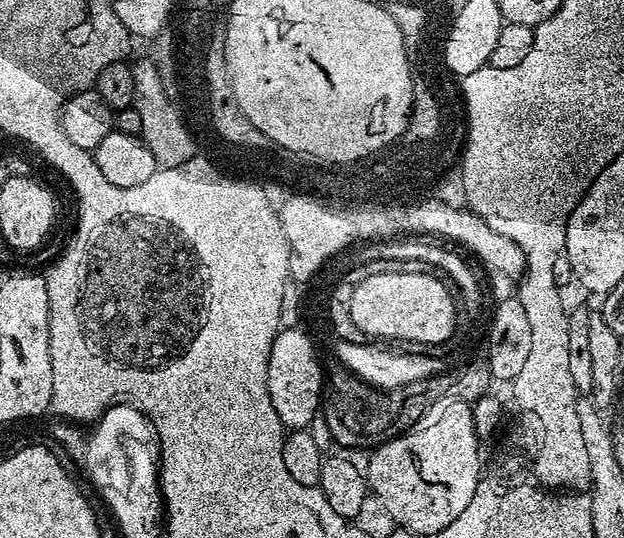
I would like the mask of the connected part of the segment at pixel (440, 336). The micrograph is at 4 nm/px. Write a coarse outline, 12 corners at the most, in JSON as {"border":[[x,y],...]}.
{"border":[[381,271],[358,282],[350,315],[368,337],[454,338],[444,278]]}

